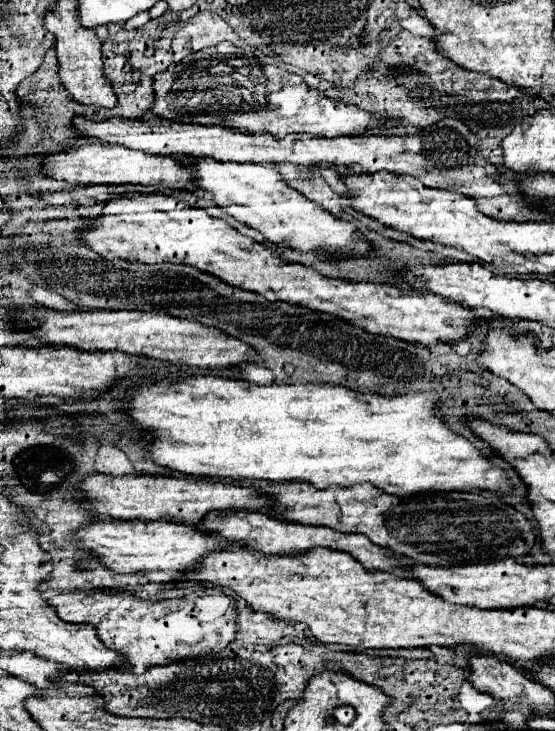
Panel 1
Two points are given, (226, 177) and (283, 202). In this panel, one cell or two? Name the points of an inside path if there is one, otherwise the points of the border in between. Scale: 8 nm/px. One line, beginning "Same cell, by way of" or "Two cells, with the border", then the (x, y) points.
Same cell, by way of (271, 209)

